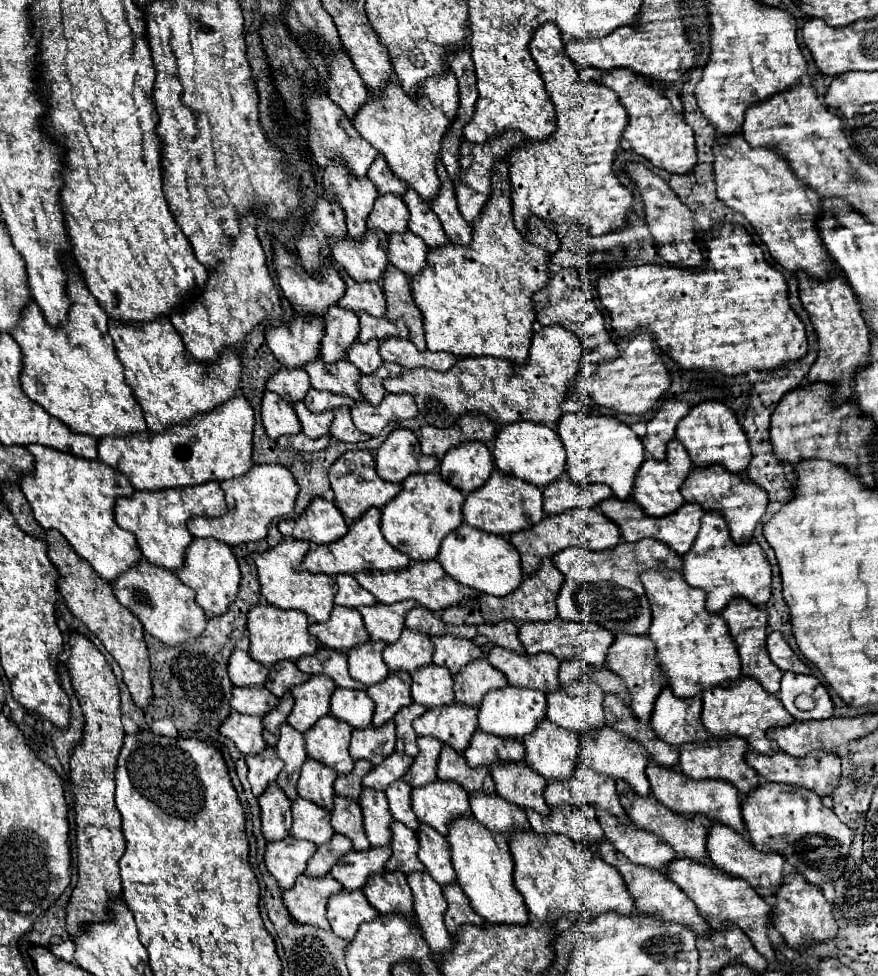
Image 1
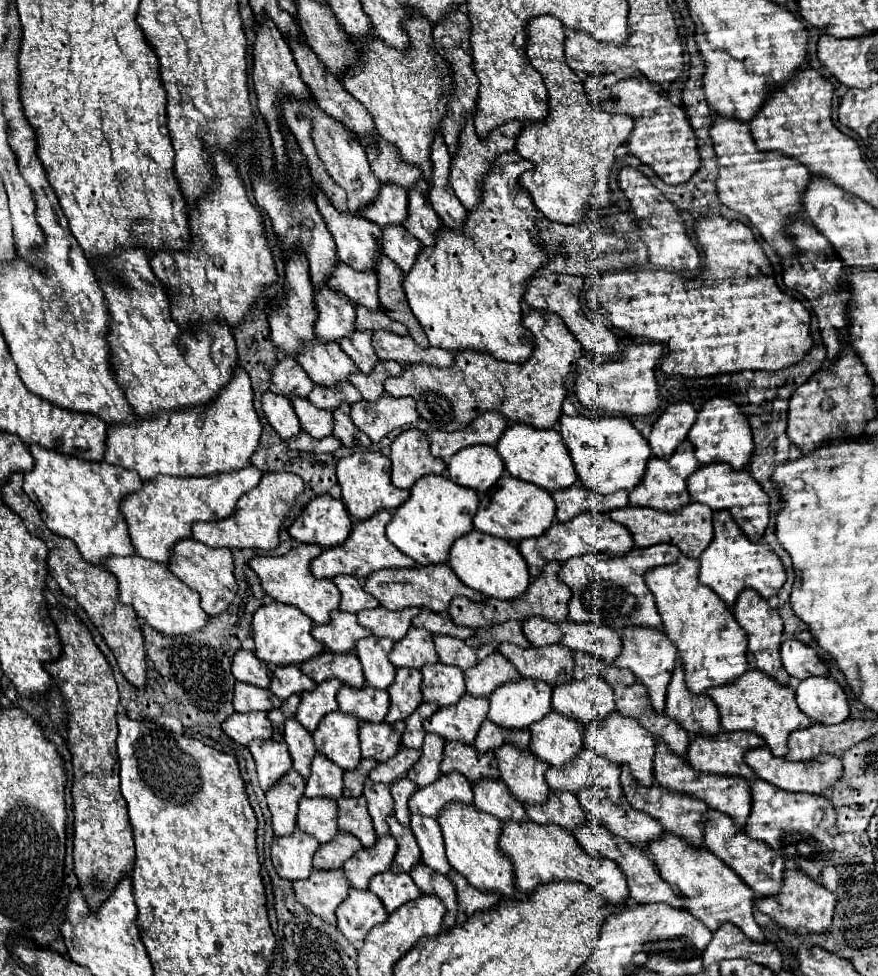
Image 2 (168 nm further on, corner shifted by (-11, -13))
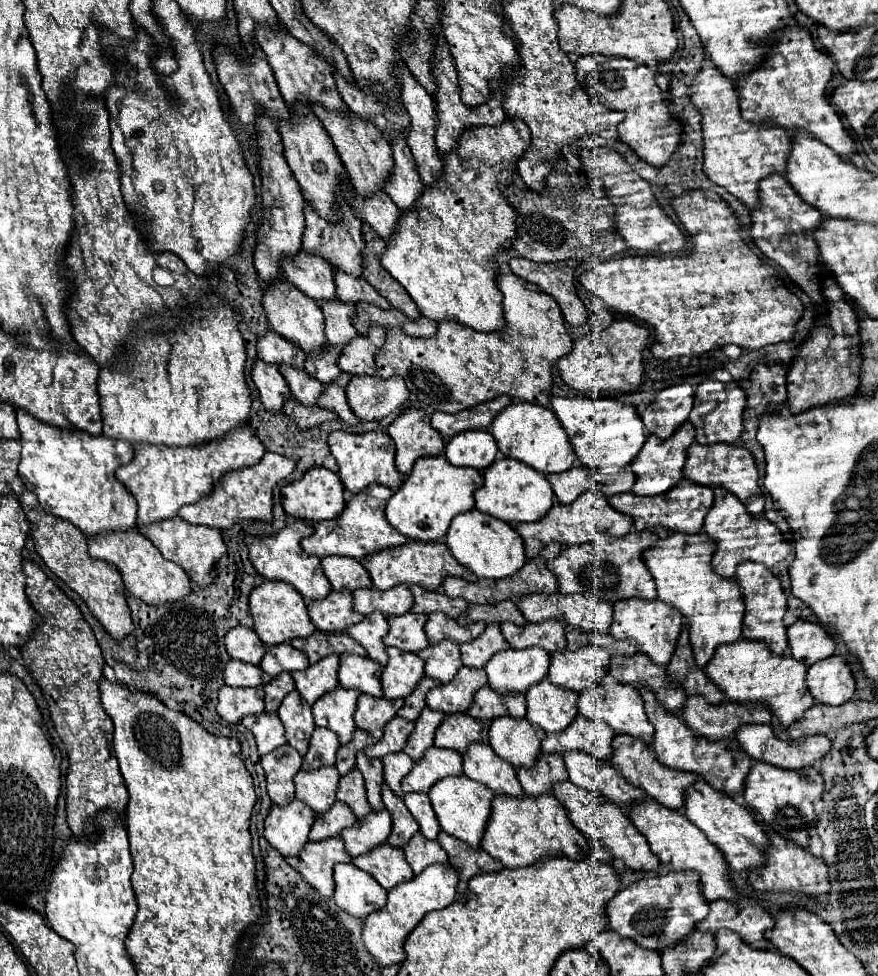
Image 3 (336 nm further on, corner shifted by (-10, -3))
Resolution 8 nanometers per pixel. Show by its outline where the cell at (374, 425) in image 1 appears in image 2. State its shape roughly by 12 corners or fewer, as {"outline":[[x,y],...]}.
{"outline":[[411,397],[359,401],[351,419],[373,443],[415,423]]}

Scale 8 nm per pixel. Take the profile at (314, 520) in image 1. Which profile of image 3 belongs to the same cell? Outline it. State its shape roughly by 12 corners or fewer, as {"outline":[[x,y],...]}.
{"outline":[[310,467],[282,487],[282,507],[306,521],[342,513],[344,485]]}

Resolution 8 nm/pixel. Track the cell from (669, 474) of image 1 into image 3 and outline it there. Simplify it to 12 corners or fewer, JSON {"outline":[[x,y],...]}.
{"outline":[[694,425],[650,435],[632,469],[636,495],[666,493],[682,479]]}

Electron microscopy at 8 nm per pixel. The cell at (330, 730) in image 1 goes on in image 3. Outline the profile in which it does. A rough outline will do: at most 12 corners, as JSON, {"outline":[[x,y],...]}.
{"outline":[[336,687],[314,705],[314,721],[348,743],[358,689]]}

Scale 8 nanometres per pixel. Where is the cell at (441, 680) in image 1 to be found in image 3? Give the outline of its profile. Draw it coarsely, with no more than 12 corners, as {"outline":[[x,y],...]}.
{"outline":[[430,643],[418,655],[426,675],[452,681],[462,667],[458,643]]}

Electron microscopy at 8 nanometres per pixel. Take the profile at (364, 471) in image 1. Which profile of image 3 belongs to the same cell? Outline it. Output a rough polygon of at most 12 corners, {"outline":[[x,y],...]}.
{"outline":[[332,431],[328,445],[350,493],[390,489],[404,475],[386,431]]}

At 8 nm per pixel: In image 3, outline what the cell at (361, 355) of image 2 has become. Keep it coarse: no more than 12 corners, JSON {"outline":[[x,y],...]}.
{"outline":[[330,299],[320,307],[328,343],[344,347],[358,335],[352,303]]}

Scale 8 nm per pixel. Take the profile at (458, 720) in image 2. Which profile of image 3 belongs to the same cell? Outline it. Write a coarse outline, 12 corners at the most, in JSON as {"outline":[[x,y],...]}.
{"outline":[[462,665],[426,693],[430,709],[466,713],[486,685],[484,669]]}

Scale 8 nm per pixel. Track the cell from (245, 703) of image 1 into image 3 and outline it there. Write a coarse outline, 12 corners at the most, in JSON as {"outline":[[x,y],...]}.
{"outline":[[230,659],[224,683],[260,687],[268,675],[252,663]]}

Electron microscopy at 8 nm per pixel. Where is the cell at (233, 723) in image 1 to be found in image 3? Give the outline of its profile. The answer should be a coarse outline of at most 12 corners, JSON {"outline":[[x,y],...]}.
{"outline":[[220,687],[216,711],[238,723],[264,711],[260,687]]}

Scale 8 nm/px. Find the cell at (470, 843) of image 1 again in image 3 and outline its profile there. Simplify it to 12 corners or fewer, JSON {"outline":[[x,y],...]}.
{"outline":[[466,775],[428,797],[448,835],[480,847],[494,793]]}

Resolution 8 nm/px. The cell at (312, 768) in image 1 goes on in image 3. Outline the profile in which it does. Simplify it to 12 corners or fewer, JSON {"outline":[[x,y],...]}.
{"outline":[[316,727],[302,769],[334,765],[338,735]]}

